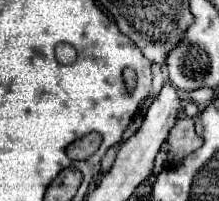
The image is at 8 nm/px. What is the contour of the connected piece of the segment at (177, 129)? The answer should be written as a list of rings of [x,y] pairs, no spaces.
[[[181,117],[177,119],[177,123],[173,125],[173,129],[169,131],[169,159],[173,163],[179,163],[185,155],[189,155],[191,151],[199,149],[203,139],[195,133],[195,125],[193,119],[189,117]]]

